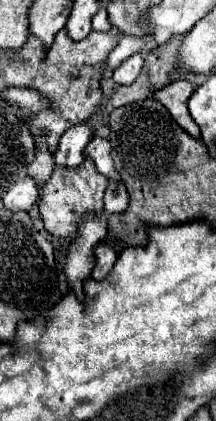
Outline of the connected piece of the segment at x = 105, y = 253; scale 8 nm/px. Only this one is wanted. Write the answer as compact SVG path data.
M100 242L98 244L98 248L94 248L94 256L96 256L96 264L94 264L94 268L92 268L92 278L96 280L96 278L104 278L110 270L112 270L112 266L114 266L114 262L116 262L116 252L106 244L106 242Z

